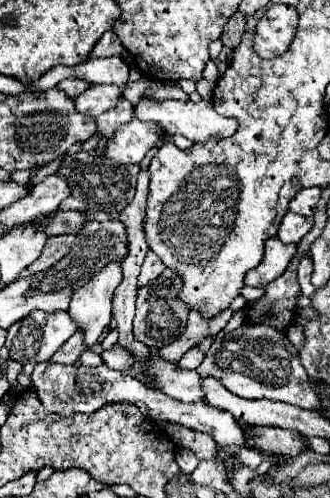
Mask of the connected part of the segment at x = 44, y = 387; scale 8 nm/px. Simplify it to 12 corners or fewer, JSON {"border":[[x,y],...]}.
{"border":[[46,362],[32,382],[46,410],[90,414],[132,402],[148,420],[210,432],[258,450],[230,412],[186,404],[106,368]]}

